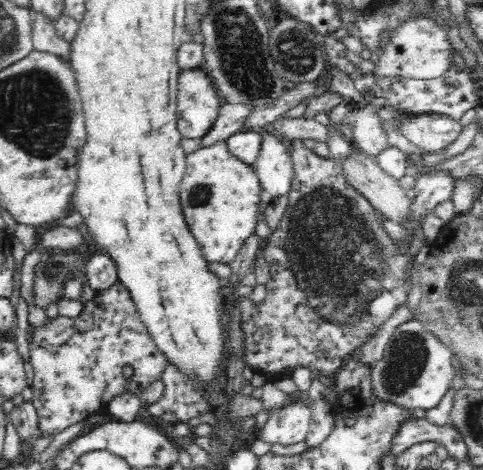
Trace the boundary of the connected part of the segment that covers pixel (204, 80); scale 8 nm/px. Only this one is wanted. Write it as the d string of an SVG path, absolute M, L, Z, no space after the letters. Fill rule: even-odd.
M182 69L178 80L177 129L182 138L208 136L223 104L208 74L199 69Z

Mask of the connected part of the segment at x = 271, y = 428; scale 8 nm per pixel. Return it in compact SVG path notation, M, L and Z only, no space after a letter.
M286 406L275 409L258 437L273 444L294 444L307 438L312 422L310 406Z

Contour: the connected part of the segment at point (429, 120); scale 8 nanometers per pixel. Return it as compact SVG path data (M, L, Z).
M429 116L402 124L401 134L425 154L440 154L462 134L461 120L448 116Z

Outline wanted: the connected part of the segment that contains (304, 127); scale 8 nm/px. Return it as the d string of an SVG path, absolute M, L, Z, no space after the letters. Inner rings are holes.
M301 116L300 118L279 117L272 123L268 123L266 131L270 131L279 137L295 138L305 141L312 139L325 144L326 128L313 117Z

